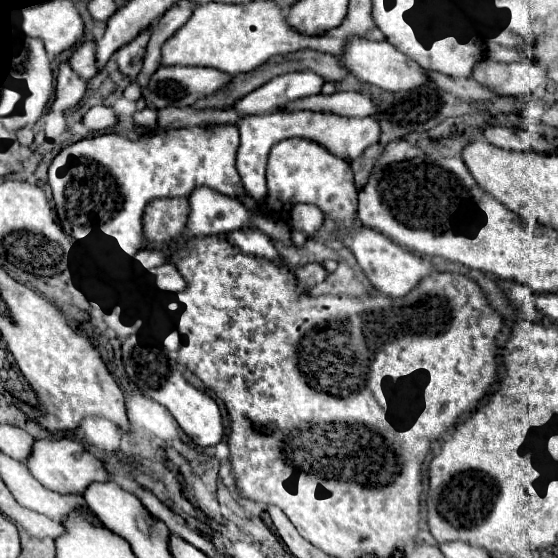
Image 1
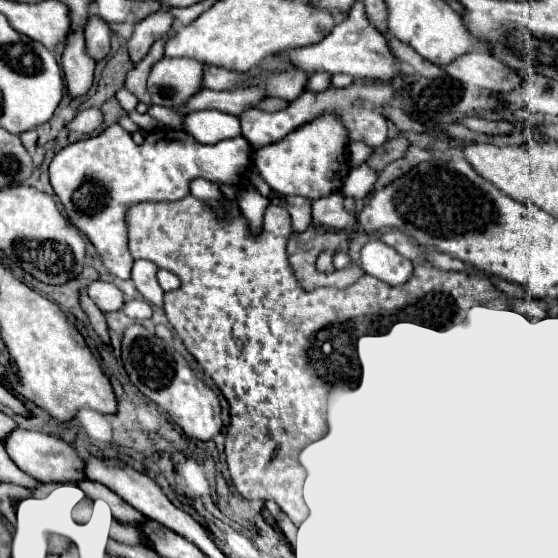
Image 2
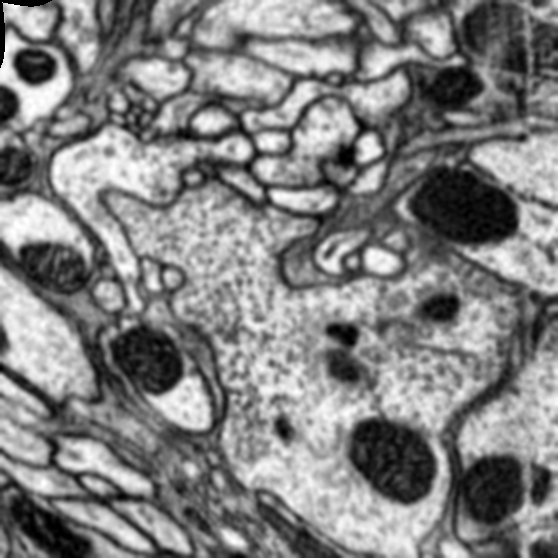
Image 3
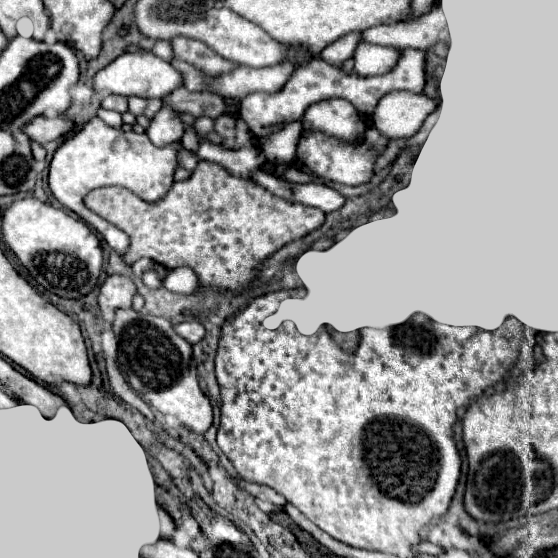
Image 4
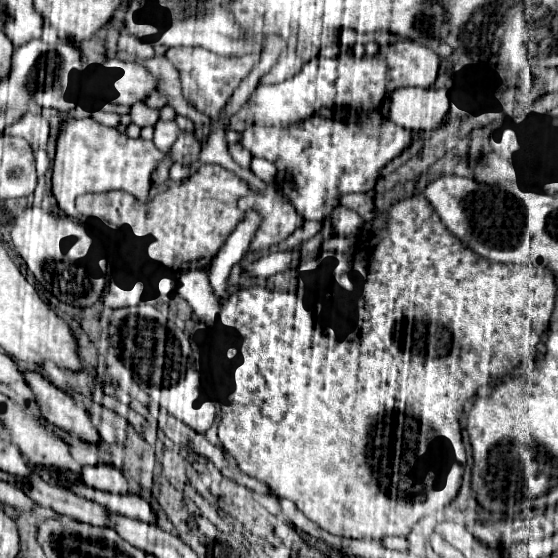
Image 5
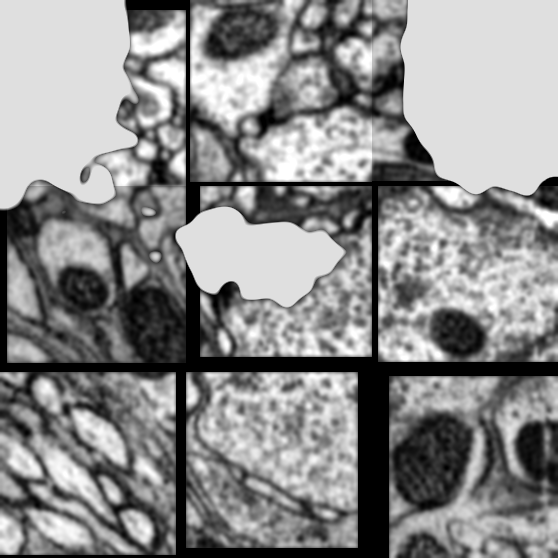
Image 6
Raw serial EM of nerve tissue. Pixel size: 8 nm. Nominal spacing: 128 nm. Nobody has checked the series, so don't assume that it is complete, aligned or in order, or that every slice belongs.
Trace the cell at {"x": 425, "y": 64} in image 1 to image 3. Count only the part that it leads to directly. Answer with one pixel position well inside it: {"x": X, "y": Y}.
{"x": 433, "y": 29}

